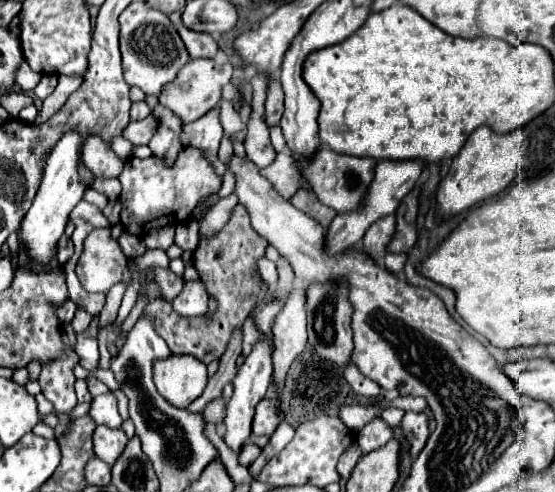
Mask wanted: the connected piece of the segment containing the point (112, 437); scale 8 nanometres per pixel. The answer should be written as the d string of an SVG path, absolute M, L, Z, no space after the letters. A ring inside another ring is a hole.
M98 425L94 431L94 453L108 463L110 467L114 461L124 453L128 445L128 437L122 429L106 429L104 425Z

